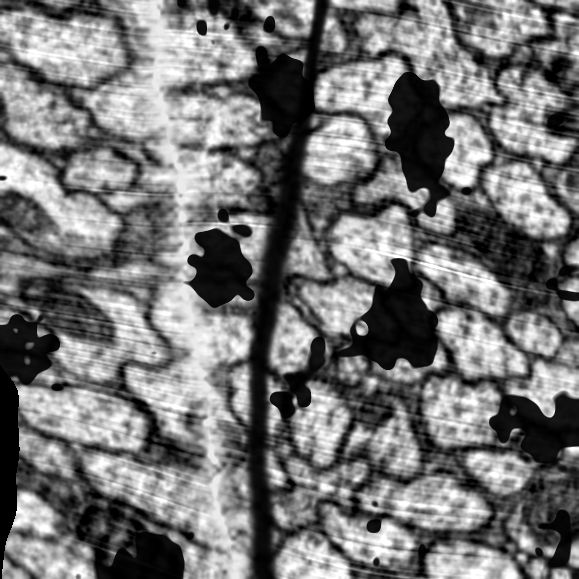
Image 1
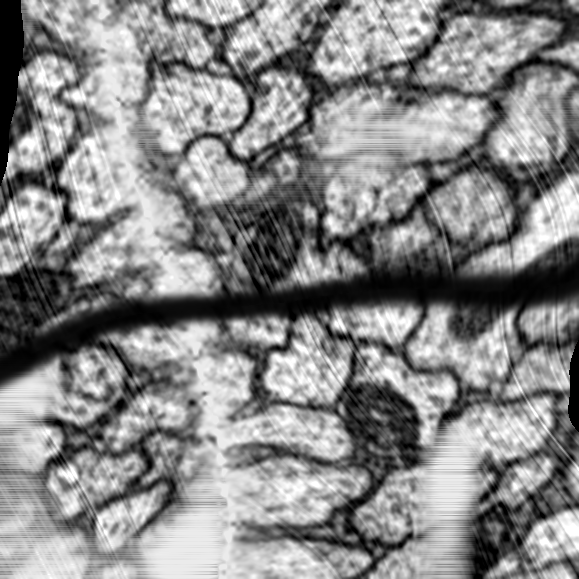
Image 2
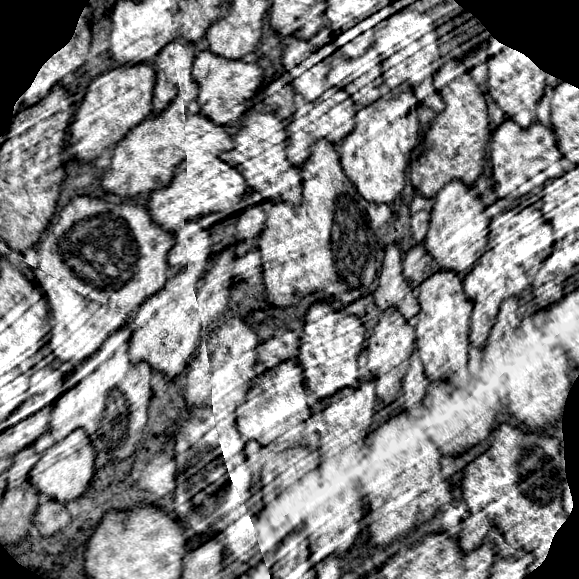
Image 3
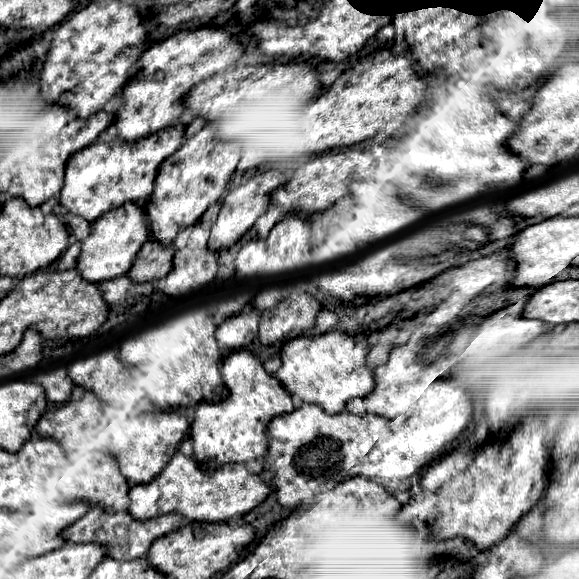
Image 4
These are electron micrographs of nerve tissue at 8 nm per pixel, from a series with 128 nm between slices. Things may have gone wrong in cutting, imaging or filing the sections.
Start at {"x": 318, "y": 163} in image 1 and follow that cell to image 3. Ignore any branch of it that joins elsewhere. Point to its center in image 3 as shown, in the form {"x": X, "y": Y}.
{"x": 456, "y": 233}

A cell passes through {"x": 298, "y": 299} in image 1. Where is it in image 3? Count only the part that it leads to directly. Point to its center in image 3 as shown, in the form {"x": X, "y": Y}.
{"x": 331, "y": 115}

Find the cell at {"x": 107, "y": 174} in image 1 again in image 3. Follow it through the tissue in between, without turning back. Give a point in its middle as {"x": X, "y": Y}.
{"x": 274, "y": 413}

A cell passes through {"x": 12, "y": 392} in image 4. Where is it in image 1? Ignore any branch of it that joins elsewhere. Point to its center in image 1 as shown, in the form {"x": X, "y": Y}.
{"x": 476, "y": 345}

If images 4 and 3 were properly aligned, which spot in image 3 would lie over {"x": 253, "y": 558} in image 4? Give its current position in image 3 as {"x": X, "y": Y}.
{"x": 73, "y": 124}

